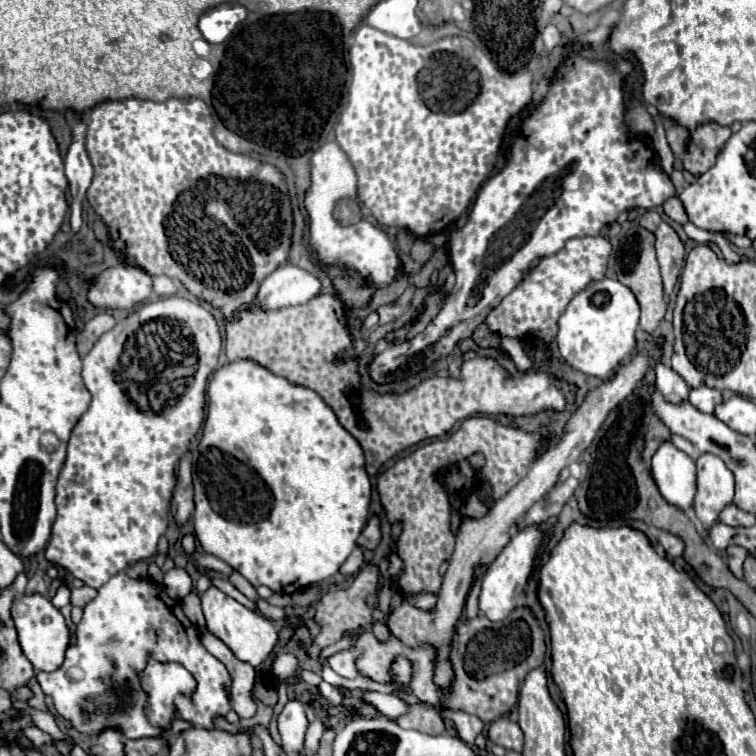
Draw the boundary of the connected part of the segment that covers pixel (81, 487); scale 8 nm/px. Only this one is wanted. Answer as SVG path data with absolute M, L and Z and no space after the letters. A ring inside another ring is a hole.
M166 297L166 299L158 299L154 303L146 303L146 305L140 305L136 311L132 311L126 319L122 319L120 323L116 323L116 327L108 333L104 333L100 337L100 341L92 347L92 351L84 357L84 369L82 369L82 379L84 379L84 385L86 389L90 391L92 395L92 403L90 407L86 409L86 413L80 417L80 421L76 423L76 427L72 429L72 435L70 435L70 441L68 441L68 457L66 457L66 463L60 471L60 477L58 477L58 485L56 485L56 507L58 507L58 515L56 515L56 521L52 525L52 537L46 545L46 559L48 563L52 565L58 565L62 569L66 569L72 577L76 579L82 579L86 585L90 587L102 587L112 575L124 571L130 563L136 563L136 561L146 561L150 559L154 553L156 553L156 545L158 545L158 539L164 535L166 527L168 527L168 507L170 507L170 501L172 501L172 491L174 491L174 485L176 485L176 463L180 461L180 457L188 451L188 445L190 441L196 437L198 429L202 427L202 421L204 421L204 407L206 407L206 399L204 399L204 389L206 389L206 383L208 383L208 377L210 373L216 369L216 361L218 361L218 355L220 355L220 347L222 347L222 327L216 323L214 315L210 311L206 311L202 305L194 303L194 301L188 301L188 299L182 299L182 297ZM144 331L144 335L148 335L148 339L152 339L154 347L148 349L148 365L152 363L152 367L148 369L148 379L150 383L130 383L128 381L128 375L122 373L122 353L126 349L126 345L130 341L136 341L136 335Z

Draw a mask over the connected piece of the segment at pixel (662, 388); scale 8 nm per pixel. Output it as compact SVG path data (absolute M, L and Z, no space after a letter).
M658 363L656 365L656 389L662 393L664 401L668 403L682 403L688 401L690 387L684 383L680 375L676 375L670 367Z

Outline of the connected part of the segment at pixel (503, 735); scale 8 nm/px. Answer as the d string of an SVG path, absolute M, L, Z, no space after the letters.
M500 717L490 725L488 739L504 749L512 749L518 753L522 751L522 745L524 745L524 737L522 737L518 723L510 721L508 717Z

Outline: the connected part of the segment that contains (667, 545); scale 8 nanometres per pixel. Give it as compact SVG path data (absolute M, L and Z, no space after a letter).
M662 531L660 535L660 543L664 547L664 551L670 555L670 557L680 557L684 553L684 541L672 533L666 533Z

